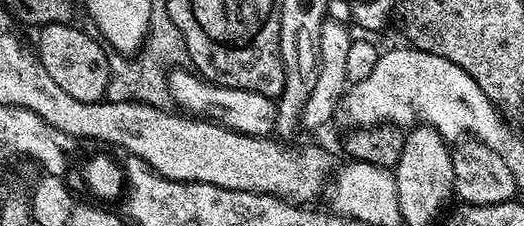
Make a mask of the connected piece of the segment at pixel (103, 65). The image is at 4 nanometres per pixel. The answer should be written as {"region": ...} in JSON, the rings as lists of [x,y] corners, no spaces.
{"region":[[[67,22],[41,26],[38,34],[40,39],[37,40],[36,46],[34,45],[35,53],[42,68],[50,72],[50,80],[54,80],[54,84],[58,84],[62,92],[74,96],[74,100],[83,102],[99,102],[109,93],[113,69],[109,51],[102,45],[99,37],[91,38],[86,31],[79,30],[76,24]]]}

